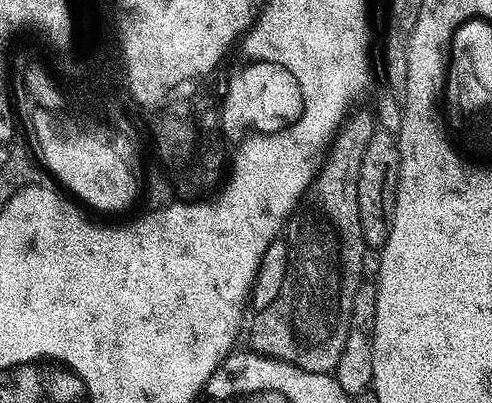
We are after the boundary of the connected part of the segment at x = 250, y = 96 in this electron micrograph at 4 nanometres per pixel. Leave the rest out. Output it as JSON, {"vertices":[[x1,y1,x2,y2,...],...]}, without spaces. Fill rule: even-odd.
{"vertices":[[270,61,250,62,239,71,239,81,235,81,231,95,226,101,223,133,231,139,242,140,246,129,253,129,259,135,277,133,296,121,302,113,302,91,298,80,289,69]]}

